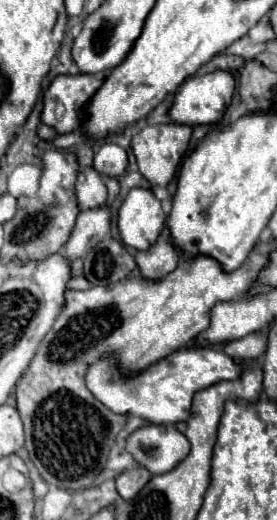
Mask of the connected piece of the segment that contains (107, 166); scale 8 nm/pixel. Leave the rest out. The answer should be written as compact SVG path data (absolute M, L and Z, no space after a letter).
M103 142L103 146L95 152L93 166L105 176L123 176L129 166L127 152L113 142Z

